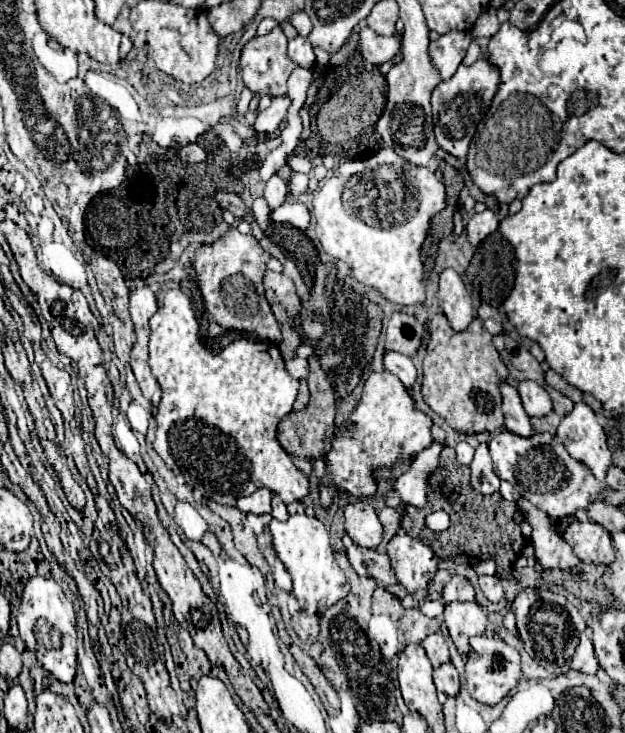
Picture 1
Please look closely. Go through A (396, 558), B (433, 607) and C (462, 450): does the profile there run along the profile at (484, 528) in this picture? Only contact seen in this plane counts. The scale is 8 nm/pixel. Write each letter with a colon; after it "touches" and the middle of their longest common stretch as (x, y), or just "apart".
A: touches (424, 542)
B: apart
C: touches (457, 458)

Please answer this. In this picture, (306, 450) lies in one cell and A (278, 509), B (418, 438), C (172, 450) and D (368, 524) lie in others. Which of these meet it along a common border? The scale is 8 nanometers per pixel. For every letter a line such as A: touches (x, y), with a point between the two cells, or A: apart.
A: apart
B: touches (330, 445)
C: touches (277, 436)
D: apart

